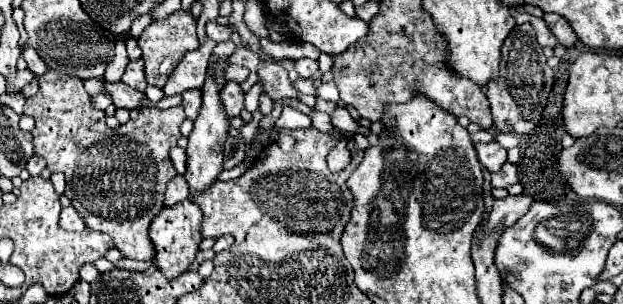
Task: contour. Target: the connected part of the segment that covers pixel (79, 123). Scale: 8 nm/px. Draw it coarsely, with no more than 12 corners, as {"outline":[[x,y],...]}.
{"outline":[[79,77],[25,103],[89,229],[155,257],[183,105],[107,127]]}

